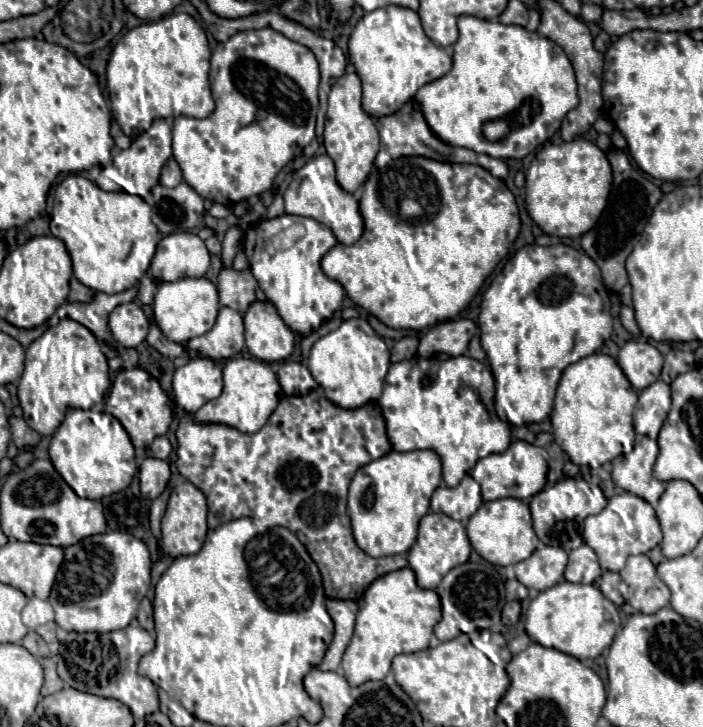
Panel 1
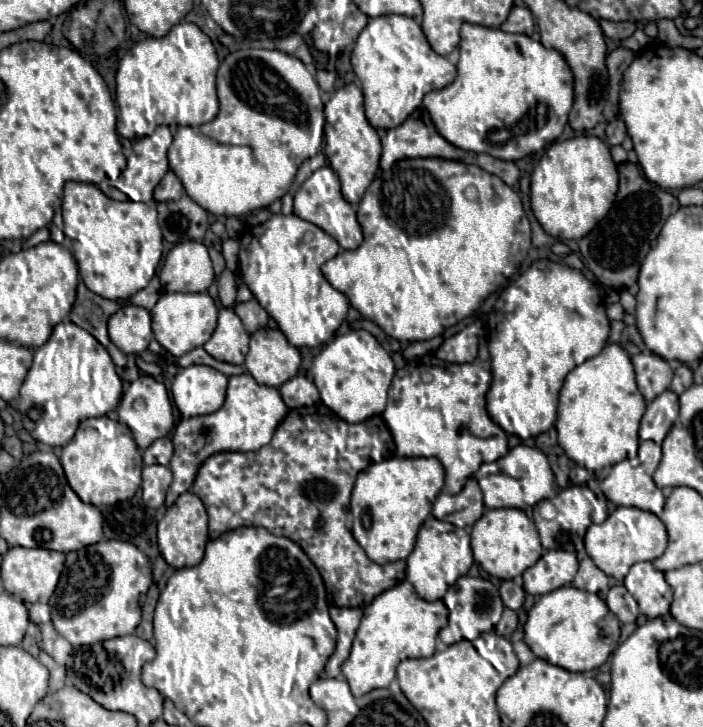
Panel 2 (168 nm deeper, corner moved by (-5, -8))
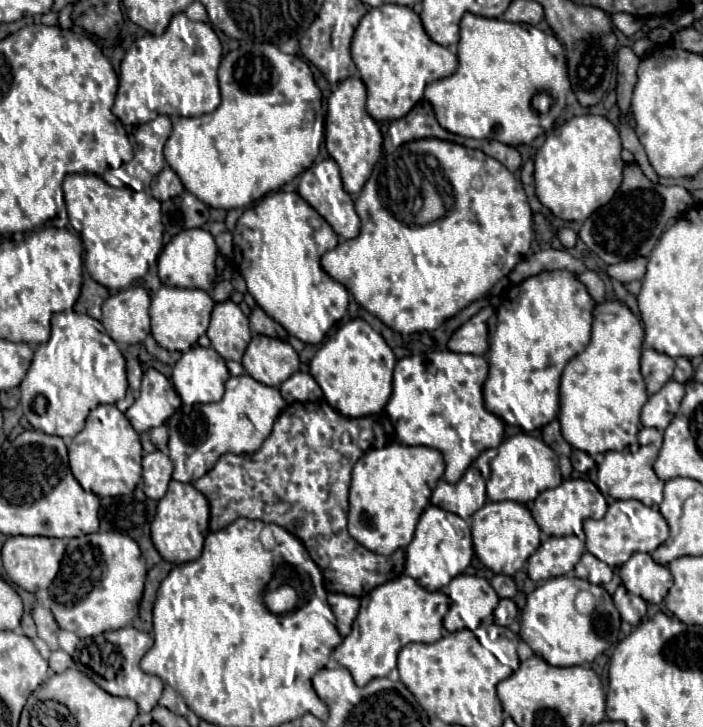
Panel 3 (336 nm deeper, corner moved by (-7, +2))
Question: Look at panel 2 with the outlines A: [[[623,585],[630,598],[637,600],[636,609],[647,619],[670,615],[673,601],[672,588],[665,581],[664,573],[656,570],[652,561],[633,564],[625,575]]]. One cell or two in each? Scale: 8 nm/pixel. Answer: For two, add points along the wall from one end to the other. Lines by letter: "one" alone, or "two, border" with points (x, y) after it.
A: one

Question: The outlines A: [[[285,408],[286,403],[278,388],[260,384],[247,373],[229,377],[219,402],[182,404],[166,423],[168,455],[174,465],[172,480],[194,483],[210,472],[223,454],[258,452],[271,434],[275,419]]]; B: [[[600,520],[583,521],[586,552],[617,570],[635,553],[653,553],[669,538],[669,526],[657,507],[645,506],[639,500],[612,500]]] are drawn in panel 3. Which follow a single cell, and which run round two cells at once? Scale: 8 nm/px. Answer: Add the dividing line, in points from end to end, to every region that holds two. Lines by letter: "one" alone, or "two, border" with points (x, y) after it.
A: one
B: one

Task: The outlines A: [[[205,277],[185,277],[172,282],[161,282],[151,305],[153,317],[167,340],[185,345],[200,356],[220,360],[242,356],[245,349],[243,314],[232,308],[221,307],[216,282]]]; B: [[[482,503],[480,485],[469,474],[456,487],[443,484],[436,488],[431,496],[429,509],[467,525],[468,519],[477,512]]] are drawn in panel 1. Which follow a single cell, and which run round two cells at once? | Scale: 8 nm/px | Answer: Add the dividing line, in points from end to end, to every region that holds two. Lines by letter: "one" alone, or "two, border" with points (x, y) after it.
A: two, border (221, 307), (217, 311), (212, 327), (193, 337), (186, 345)
B: one

